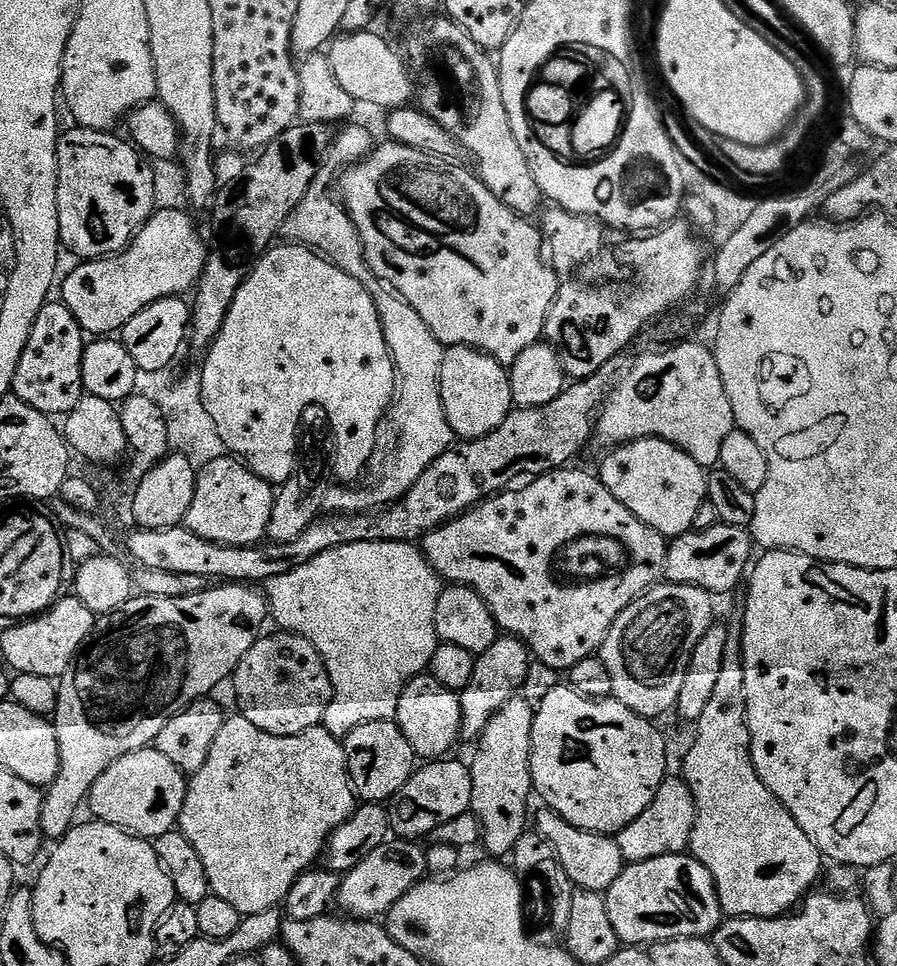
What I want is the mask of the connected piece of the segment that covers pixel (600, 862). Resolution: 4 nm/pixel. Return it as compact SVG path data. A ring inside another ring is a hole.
M551 810L543 811L537 816L535 813L535 831L546 837L550 846L554 846L556 857L560 859L560 865L566 870L568 879L576 888L585 888L601 894L607 893L608 888L614 886L618 874L622 874L622 870L626 867L624 855L616 839L608 834L587 832L581 828L576 828L561 818L558 813Z

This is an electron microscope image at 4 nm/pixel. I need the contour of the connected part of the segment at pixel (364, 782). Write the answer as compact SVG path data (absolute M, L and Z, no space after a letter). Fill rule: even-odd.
M379 720L366 722L348 736L343 737L344 753L348 763L348 778L361 801L370 804L384 804L391 800L402 786L412 777L418 767L418 757L406 742L406 734L402 734L395 720Z

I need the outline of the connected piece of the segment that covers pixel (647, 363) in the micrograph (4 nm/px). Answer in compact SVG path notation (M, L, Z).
M681 342L671 346L665 346L659 350L649 351L644 357L629 370L628 373L619 377L618 383L613 388L612 393L608 395L604 402L604 407L600 409L594 421L594 440L600 444L605 444L605 449L611 450L622 444L629 444L635 440L665 440L670 442L676 448L681 448L686 454L690 454L690 458L694 458L694 462L698 462L705 470L712 470L720 463L720 455L722 454L722 442L726 442L726 437L730 435L736 428L736 419L734 418L734 410L730 410L730 398L726 398L726 386L722 386L722 374L718 374L718 362L716 361L716 353L711 347L708 348L704 344L688 344L692 342Z

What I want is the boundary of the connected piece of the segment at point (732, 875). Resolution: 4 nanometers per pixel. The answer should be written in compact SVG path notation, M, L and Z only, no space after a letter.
M744 598L731 600L729 599L727 601L729 604L728 621L726 621L725 625L726 654L722 658L722 671L719 674L718 682L714 685L710 702L706 706L702 718L695 721L696 741L689 746L688 753L684 756L684 772L682 771L682 778L690 786L690 790L694 794L694 802L696 803L696 821L694 822L694 830L692 831L690 852L698 862L702 862L702 866L706 866L706 870L710 870L710 874L716 883L716 893L720 899L721 913L727 914L732 918L738 916L783 916L791 913L803 901L804 897L813 891L814 885L812 883L820 876L822 857L818 849L814 846L814 842L810 842L810 838L806 838L802 826L798 826L798 822L794 822L794 818L788 813L786 806L782 806L782 802L778 802L778 798L774 798L772 791L758 778L758 770L752 761L752 743L750 742L750 730L748 729L746 690L744 689L744 683L746 682L746 674L744 673L744 620L745 608L748 605L748 601Z

